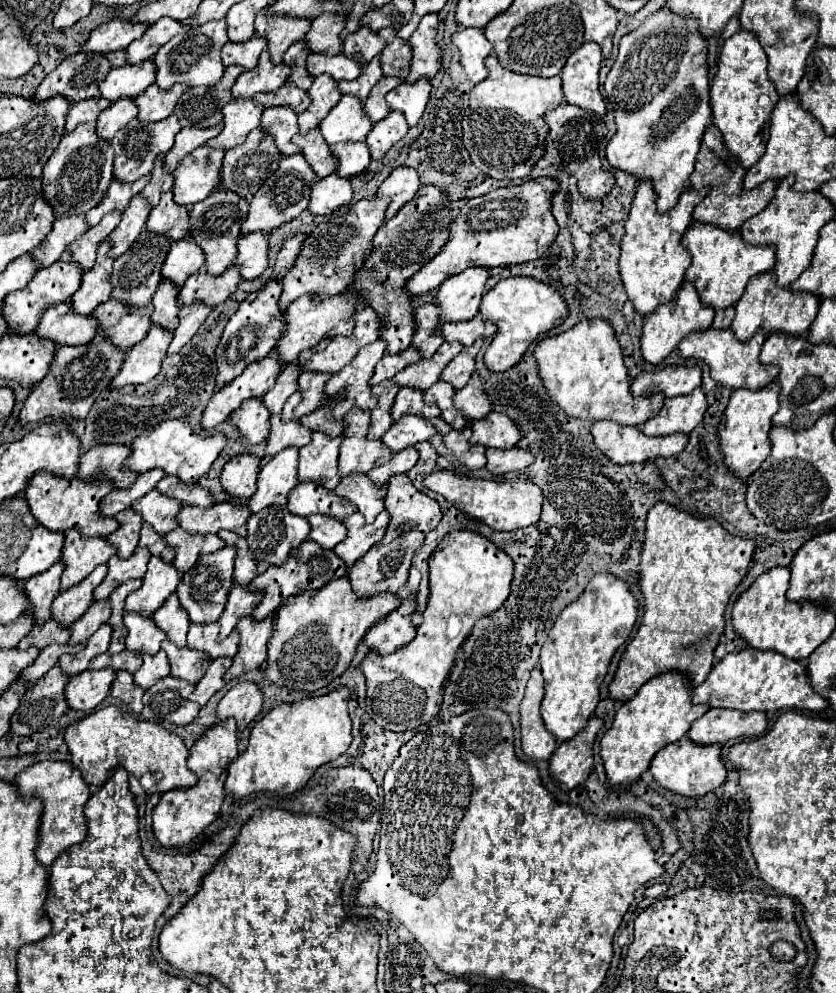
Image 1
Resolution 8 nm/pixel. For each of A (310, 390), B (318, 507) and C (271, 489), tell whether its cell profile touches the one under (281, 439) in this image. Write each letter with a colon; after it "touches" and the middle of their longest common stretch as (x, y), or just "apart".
A: touches (297, 404)
B: apart
C: touches (285, 449)

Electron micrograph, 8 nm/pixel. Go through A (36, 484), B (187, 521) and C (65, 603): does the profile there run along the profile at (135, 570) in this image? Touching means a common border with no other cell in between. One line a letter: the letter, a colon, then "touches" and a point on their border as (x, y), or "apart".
A: apart
B: apart
C: touches (101, 583)

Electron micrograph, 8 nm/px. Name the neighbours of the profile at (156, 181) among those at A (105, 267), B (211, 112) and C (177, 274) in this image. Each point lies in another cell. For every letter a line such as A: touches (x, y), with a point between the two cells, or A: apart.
A: apart
B: apart
C: apart

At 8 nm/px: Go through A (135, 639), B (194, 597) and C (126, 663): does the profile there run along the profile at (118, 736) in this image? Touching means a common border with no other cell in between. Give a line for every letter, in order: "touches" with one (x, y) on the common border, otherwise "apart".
A: apart
B: apart
C: apart

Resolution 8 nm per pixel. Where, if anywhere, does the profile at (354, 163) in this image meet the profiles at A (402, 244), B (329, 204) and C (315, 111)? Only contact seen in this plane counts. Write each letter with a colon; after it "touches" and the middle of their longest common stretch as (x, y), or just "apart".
A: apart
B: touches (341, 176)
C: apart

